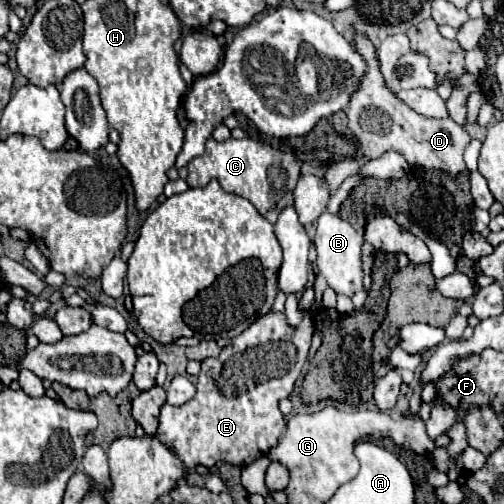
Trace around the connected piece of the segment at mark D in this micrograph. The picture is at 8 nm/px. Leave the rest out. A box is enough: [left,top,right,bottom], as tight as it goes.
[325,38,471,194]

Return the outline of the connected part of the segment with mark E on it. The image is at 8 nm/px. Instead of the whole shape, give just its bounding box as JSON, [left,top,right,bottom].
[157,312,313,474]

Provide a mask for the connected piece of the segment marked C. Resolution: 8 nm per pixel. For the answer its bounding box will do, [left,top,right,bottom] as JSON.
[187,138,301,214]

